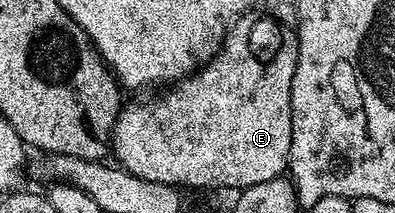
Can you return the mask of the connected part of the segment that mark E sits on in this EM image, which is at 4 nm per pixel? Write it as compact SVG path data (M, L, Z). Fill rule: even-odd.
M248 18L241 19L235 29L236 40L229 39L227 43L217 52L210 64L204 65L199 72L193 72L190 76L185 76L183 80L177 80L161 96L156 96L153 100L144 100L141 104L125 103L120 110L120 116L116 120L116 125L112 131L111 151L116 152L115 163L124 168L130 174L138 178L146 178L150 182L162 182L173 186L185 186L189 184L192 188L233 188L239 190L249 188L258 182L270 182L270 178L285 175L288 166L288 155L290 154L290 142L292 141L292 111L290 110L290 90L292 89L292 79L294 70L298 62L298 42L296 33L292 31L289 36L284 36L284 52L280 52L280 60L276 64L256 64L252 60L252 52L248 52Z

